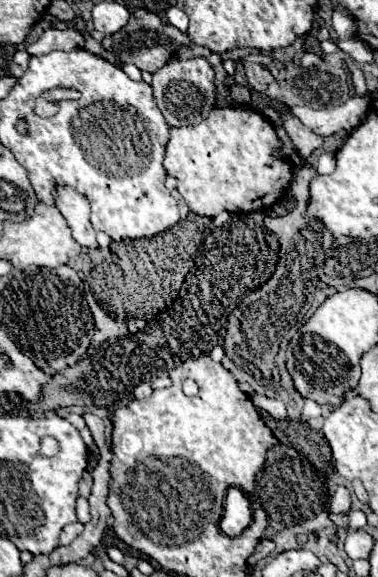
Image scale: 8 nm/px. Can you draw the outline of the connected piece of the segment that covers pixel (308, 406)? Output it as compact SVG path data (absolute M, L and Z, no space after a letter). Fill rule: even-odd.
M307 399L305 405L303 405L303 411L301 411L301 419L307 421L307 419L315 419L315 417L327 417L331 413L331 405L317 405L315 401Z

